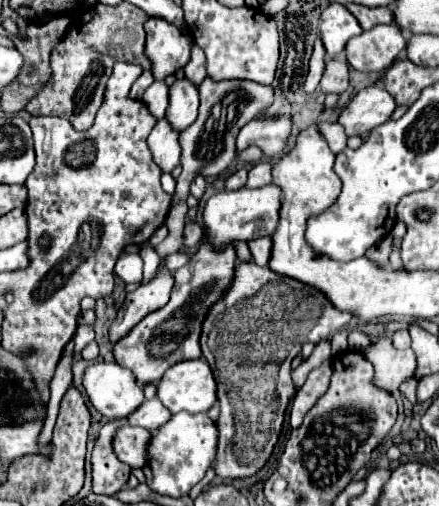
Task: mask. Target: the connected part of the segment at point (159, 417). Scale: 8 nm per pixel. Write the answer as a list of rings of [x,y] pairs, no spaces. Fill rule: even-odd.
[[[153,398],[153,400],[145,400],[127,418],[129,418],[131,426],[141,426],[141,428],[147,428],[149,432],[155,434],[165,422],[169,422],[171,414],[169,414],[169,410],[165,410],[165,406],[161,406],[159,398]]]

